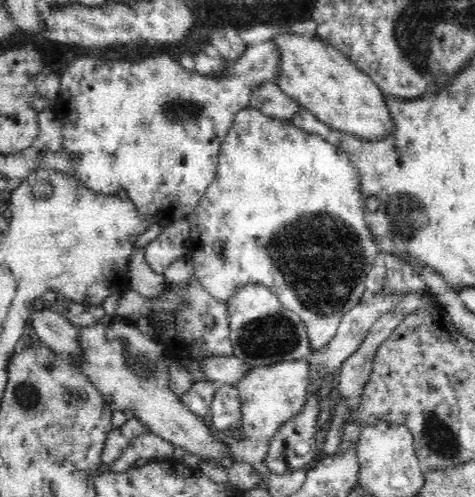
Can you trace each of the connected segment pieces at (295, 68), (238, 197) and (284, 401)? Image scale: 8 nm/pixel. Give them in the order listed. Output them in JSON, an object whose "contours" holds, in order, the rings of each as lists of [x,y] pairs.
{"contours":[[[[287,33],[273,35],[272,41],[276,41],[280,51],[278,76],[274,82],[318,120],[325,122],[329,128],[362,140],[380,140],[394,132],[394,119],[380,87],[326,39]]],[[[248,106],[236,113],[233,125],[225,136],[221,149],[219,150],[219,163],[214,182],[207,188],[203,199],[198,203],[194,211],[184,219],[190,225],[190,238],[188,243],[196,244],[200,254],[184,251],[186,259],[194,262],[196,279],[202,287],[214,298],[225,302],[238,293],[240,288],[248,284],[260,284],[268,288],[279,298],[283,308],[296,312],[304,321],[308,329],[308,337],[313,347],[313,354],[326,347],[326,344],[335,337],[344,313],[350,312],[366,291],[366,278],[374,260],[379,256],[380,249],[366,228],[366,210],[360,192],[360,177],[355,166],[348,160],[345,152],[340,152],[333,144],[326,142],[321,136],[313,135],[301,128],[295,127],[289,119],[275,119],[266,116],[256,108]]],[[[304,359],[252,368],[236,385],[242,411],[242,424],[238,428],[238,436],[216,434],[222,443],[228,445],[228,452],[230,452],[228,455],[232,457],[232,461],[254,465],[254,469],[260,473],[260,478],[268,479],[271,472],[264,458],[269,451],[270,439],[280,426],[302,410],[309,395],[310,386],[309,362]]]]}

